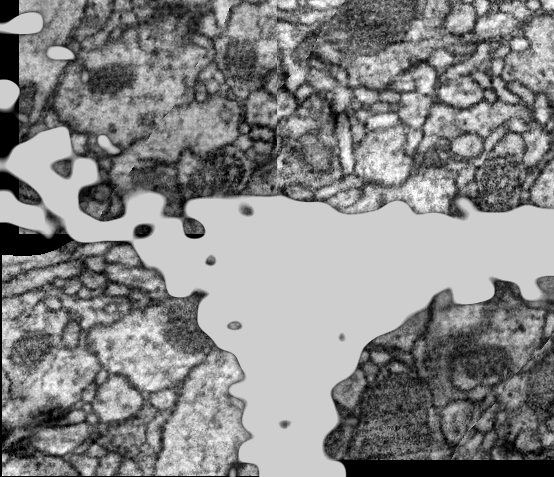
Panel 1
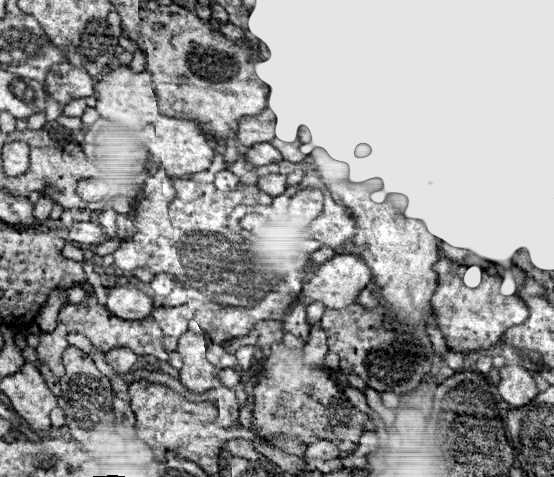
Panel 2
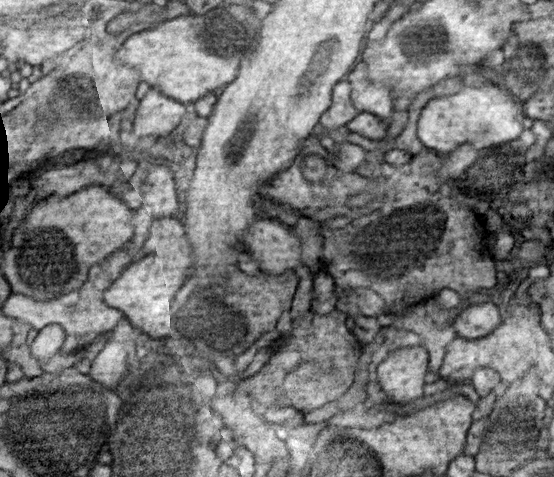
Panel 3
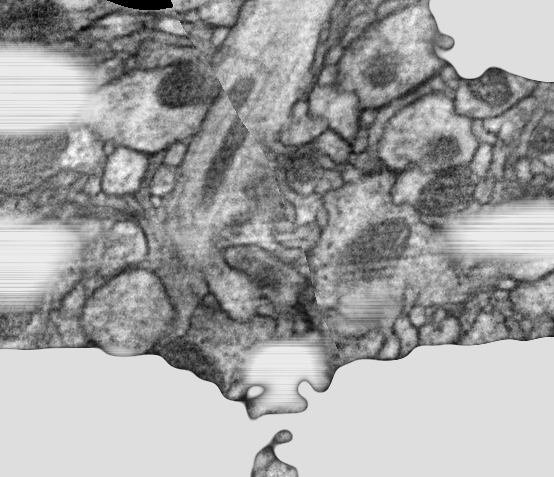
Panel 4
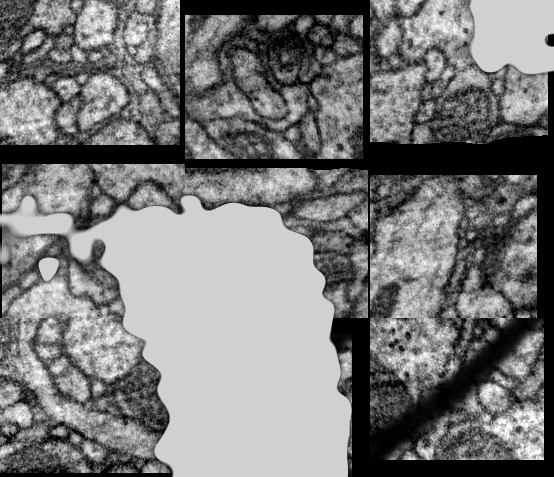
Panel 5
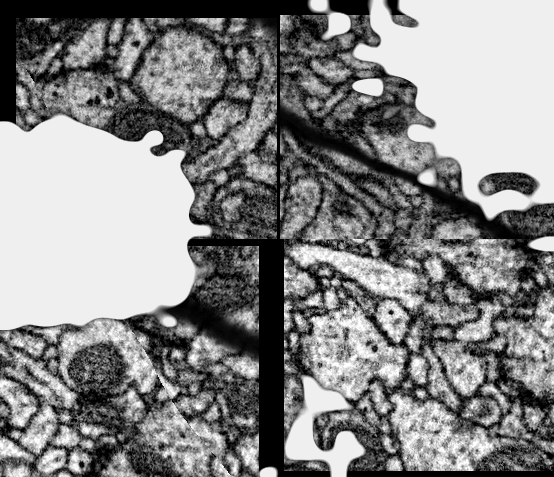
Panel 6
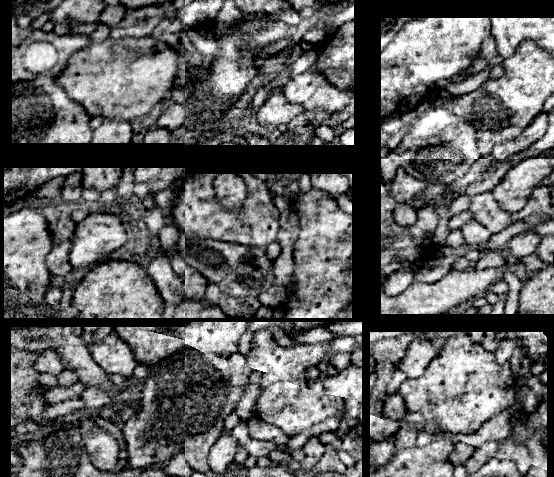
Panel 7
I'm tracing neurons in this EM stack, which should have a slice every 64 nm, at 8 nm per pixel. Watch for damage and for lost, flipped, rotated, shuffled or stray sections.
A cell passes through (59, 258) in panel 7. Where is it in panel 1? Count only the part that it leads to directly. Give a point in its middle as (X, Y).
(107, 469)

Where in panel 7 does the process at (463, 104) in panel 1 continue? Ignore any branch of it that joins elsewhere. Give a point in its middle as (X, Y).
(418, 355)

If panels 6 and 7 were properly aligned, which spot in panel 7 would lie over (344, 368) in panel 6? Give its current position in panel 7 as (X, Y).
(464, 402)

